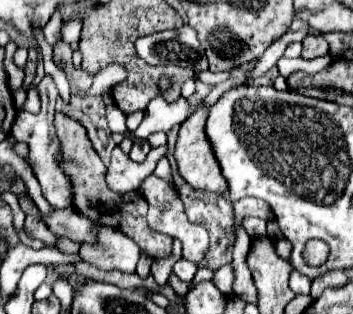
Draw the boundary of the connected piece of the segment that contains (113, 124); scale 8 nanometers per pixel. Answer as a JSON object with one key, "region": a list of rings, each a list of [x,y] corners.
{"region":[[[107,104],[107,122],[109,122],[109,130],[111,132],[117,132],[117,134],[123,134],[125,137],[133,140],[133,142],[143,141],[140,138],[135,138],[131,132],[127,129],[126,115],[119,112],[119,108],[115,108],[115,104]]]}

